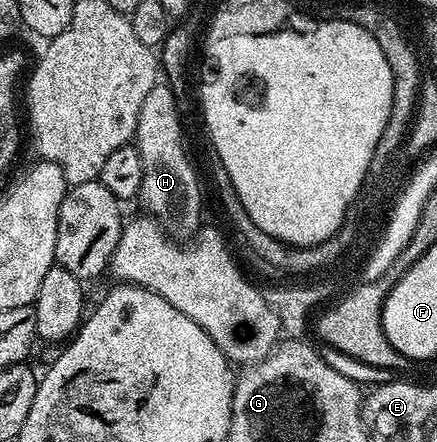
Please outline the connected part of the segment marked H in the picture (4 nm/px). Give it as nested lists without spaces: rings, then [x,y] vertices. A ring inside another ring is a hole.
[[[158,84],[150,88],[146,100],[142,100],[142,108],[138,112],[136,137],[134,145],[142,160],[142,184],[138,202],[145,206],[147,213],[155,218],[173,239],[188,240],[201,229],[200,213],[204,210],[204,198],[200,195],[200,178],[184,151],[184,134],[180,131],[180,110],[176,107],[178,96],[167,84]]]

